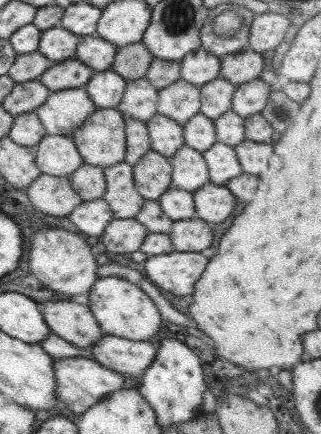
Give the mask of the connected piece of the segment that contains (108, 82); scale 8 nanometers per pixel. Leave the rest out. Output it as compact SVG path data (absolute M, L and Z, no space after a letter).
M111 69L105 72L95 72L85 89L91 101L99 108L113 108L121 103L126 84L128 82L121 78Z

